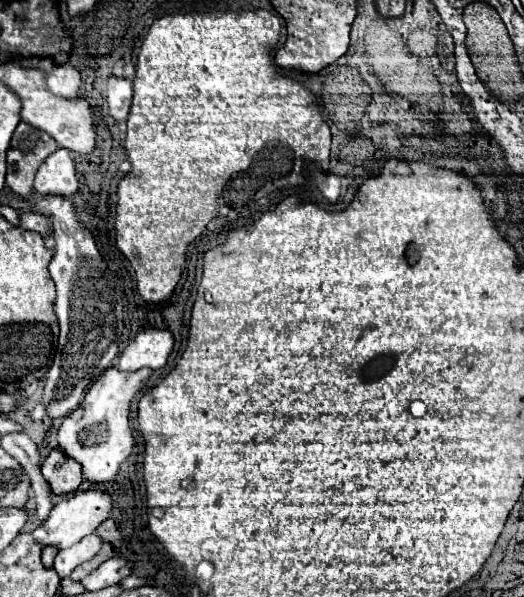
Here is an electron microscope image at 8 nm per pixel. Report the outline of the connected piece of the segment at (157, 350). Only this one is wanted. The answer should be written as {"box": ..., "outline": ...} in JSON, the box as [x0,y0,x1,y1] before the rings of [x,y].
{"box":[115,329,173,373],"outline":[[[147,329],[139,333],[119,355],[115,367],[125,373],[135,373],[137,369],[161,369],[173,349],[173,335],[163,329]]]}

